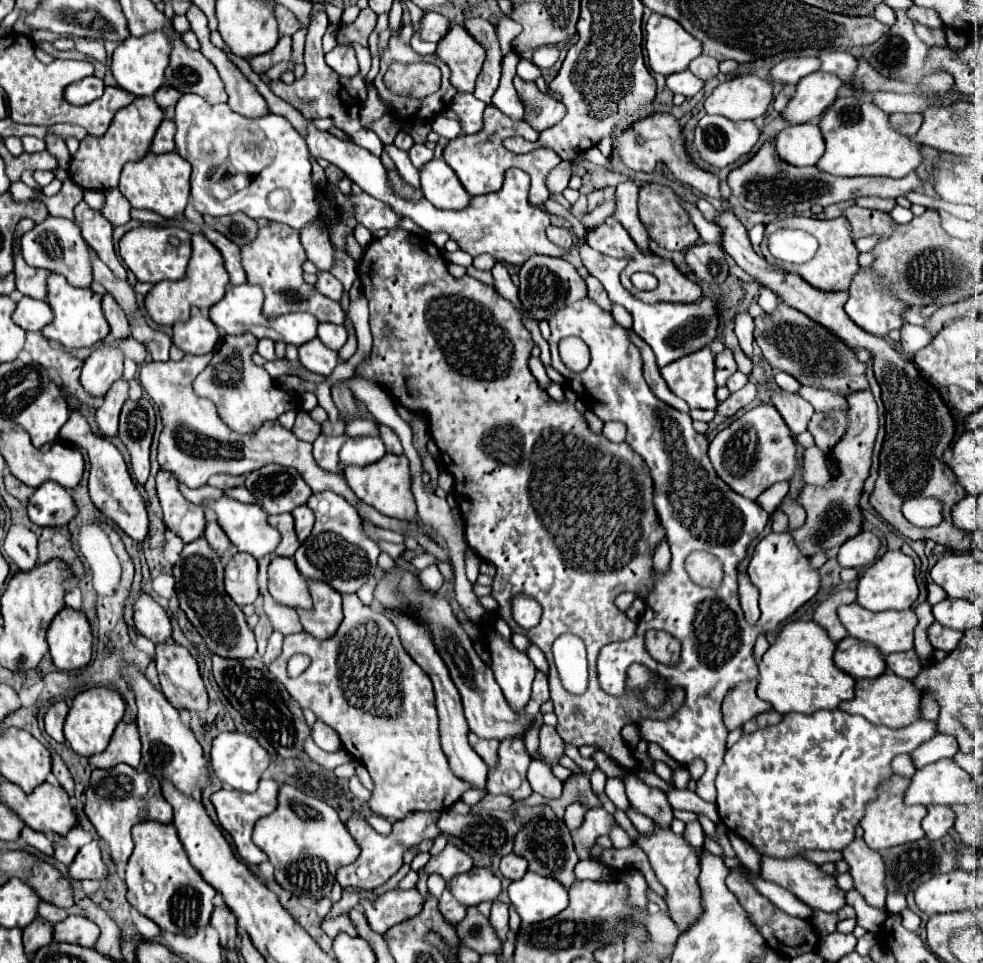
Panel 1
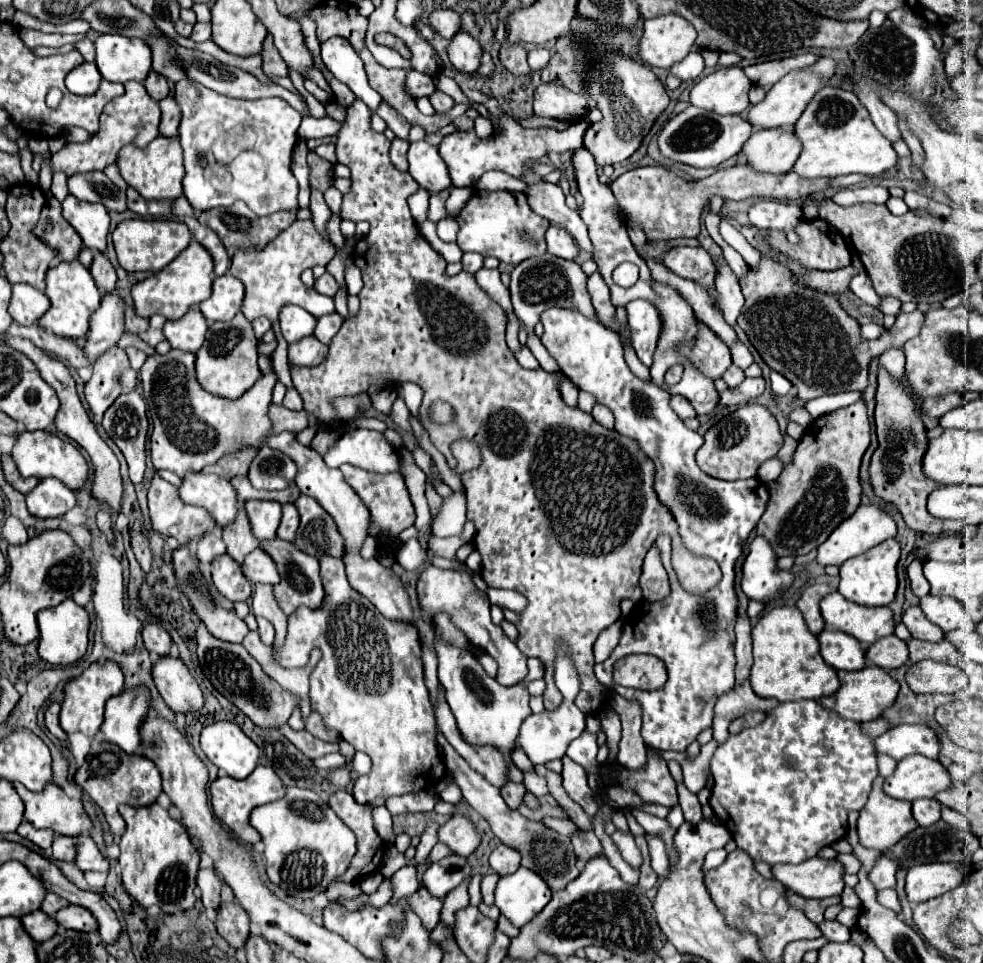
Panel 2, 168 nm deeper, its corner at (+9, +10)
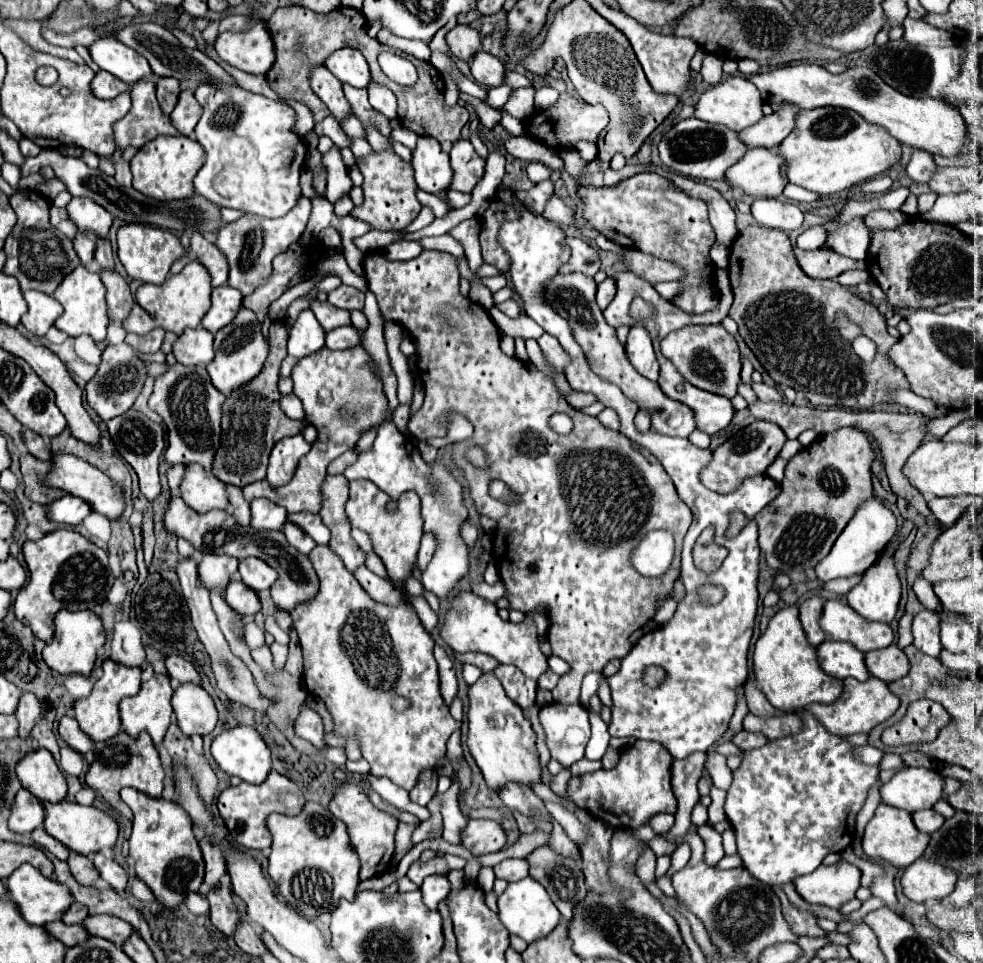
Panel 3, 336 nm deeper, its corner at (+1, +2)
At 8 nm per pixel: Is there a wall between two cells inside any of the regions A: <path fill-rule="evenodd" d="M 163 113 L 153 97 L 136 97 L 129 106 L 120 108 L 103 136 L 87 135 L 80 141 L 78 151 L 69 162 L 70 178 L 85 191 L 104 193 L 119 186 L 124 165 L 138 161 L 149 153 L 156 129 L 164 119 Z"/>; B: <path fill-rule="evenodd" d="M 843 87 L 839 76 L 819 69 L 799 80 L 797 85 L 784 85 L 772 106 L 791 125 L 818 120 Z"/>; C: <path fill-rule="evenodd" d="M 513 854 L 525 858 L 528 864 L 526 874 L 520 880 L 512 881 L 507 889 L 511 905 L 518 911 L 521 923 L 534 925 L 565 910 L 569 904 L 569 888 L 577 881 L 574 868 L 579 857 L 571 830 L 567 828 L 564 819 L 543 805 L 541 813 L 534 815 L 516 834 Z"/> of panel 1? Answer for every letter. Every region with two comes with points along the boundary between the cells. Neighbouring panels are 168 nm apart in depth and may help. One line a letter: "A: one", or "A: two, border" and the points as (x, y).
A: one
B: two, border (796, 85), (792, 97), (780, 114)
C: two, border (527, 871), (534, 871), (538, 874), (553, 877), (568, 889)

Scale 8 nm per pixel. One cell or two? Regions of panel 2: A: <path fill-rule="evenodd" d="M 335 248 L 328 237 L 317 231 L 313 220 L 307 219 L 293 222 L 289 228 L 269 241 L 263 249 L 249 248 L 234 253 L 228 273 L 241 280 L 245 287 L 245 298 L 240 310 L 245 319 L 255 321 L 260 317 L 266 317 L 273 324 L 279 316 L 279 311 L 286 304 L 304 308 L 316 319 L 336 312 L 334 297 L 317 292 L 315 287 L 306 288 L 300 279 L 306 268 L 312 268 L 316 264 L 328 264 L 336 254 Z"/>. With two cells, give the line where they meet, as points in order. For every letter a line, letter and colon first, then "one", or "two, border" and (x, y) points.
A: one

